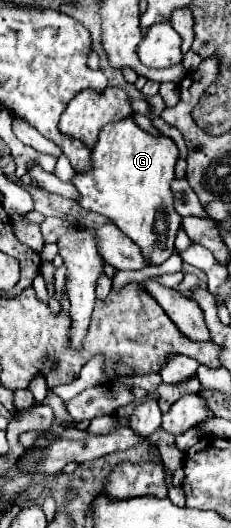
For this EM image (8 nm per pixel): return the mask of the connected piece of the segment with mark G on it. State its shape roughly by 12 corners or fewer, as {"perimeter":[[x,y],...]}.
{"perimeter":[[134,117],[102,127],[80,207],[160,265],[182,217],[178,145]]}

